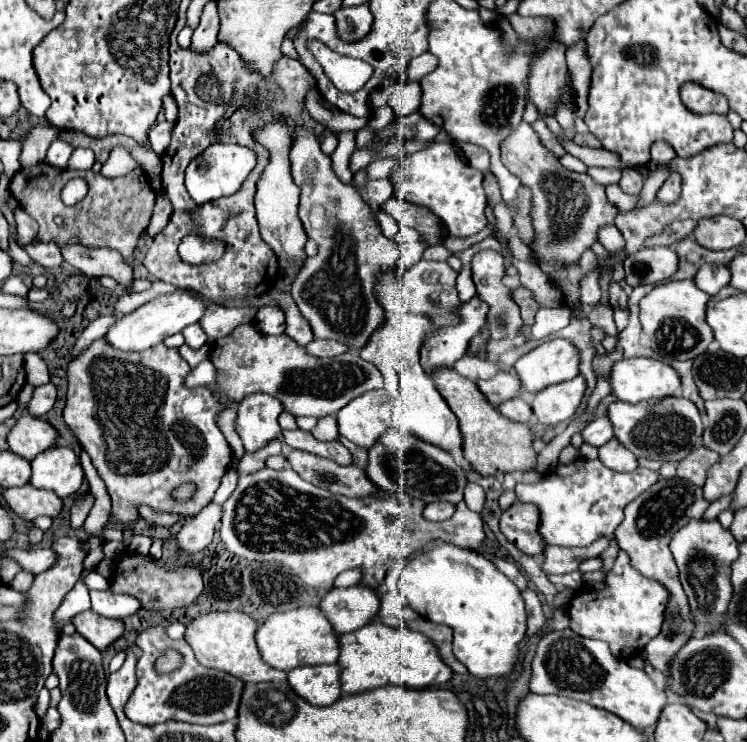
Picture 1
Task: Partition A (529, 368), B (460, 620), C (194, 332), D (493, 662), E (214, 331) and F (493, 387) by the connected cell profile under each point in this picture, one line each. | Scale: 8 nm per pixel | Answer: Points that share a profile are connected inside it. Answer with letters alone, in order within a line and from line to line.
A
B D
C
E
F

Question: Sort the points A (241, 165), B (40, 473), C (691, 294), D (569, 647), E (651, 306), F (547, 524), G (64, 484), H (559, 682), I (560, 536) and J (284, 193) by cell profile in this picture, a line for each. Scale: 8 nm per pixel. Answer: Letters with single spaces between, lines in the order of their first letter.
A
B G
C E
D H
F I
J

